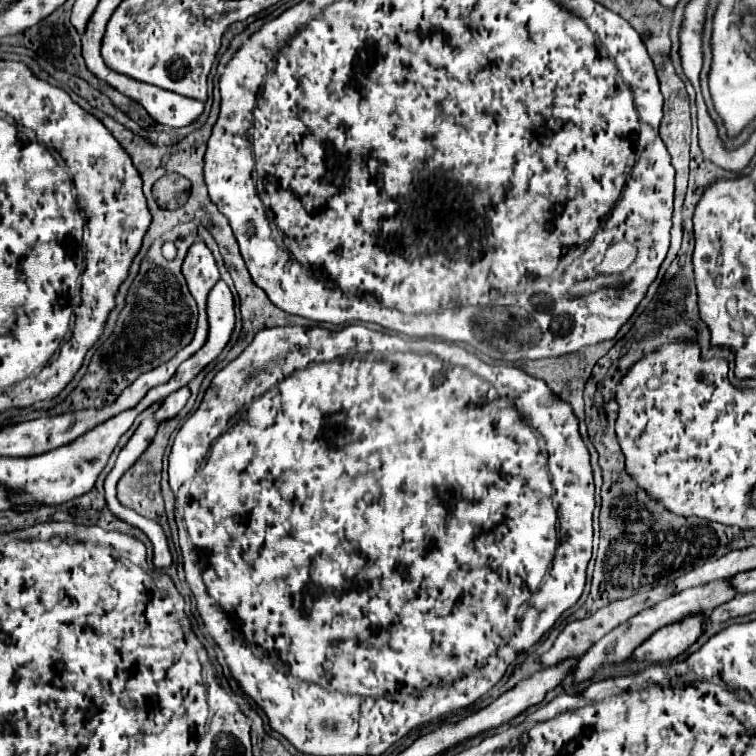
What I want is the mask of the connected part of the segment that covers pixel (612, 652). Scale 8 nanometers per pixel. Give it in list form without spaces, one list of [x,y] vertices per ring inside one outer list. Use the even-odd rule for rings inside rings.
[[[724,580],[724,582],[710,582],[710,584],[704,584],[704,586],[698,586],[698,588],[688,588],[688,590],[682,590],[662,602],[658,602],[654,608],[646,608],[642,612],[638,612],[638,616],[632,616],[630,620],[622,622],[618,628],[610,630],[602,640],[598,640],[582,658],[580,658],[580,664],[576,666],[574,670],[574,682],[580,684],[580,682],[586,682],[590,680],[602,666],[606,664],[618,664],[622,660],[626,660],[636,646],[640,646],[646,638],[650,638],[656,630],[660,630],[662,626],[668,626],[668,624],[674,624],[674,622],[680,622],[682,618],[686,616],[698,616],[698,614],[704,614],[706,612],[712,612],[716,606],[728,602],[730,598],[736,596],[736,590]]]

